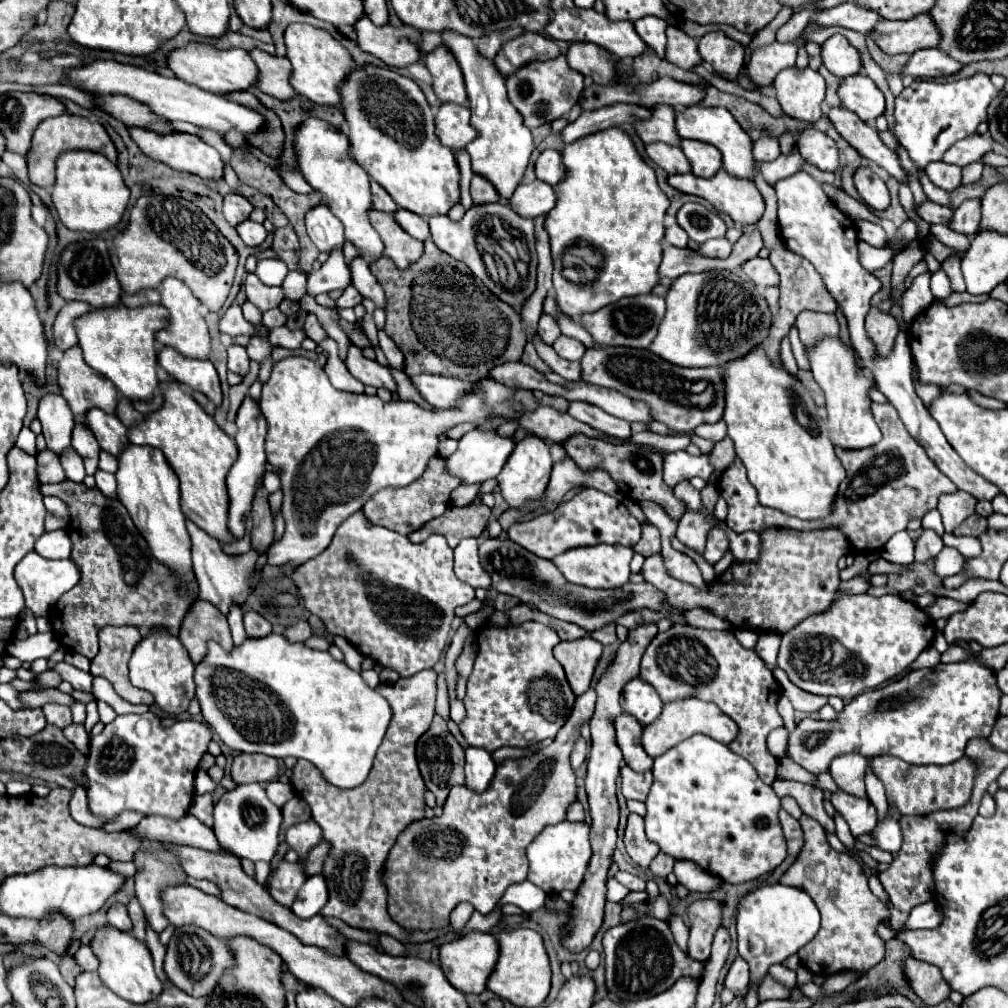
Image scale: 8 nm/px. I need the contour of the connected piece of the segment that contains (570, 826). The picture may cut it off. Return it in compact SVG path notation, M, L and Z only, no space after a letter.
M560 822L556 826L546 826L536 840L528 846L528 880L542 888L546 894L560 894L562 890L576 890L584 878L590 860L590 840L588 840L590 826L576 824L576 822Z

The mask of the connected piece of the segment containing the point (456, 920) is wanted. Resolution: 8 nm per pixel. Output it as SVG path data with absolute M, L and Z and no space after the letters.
M458 904L458 906L452 910L452 914L450 914L450 924L452 924L456 930L464 928L464 924L470 920L472 912L474 912L472 904Z

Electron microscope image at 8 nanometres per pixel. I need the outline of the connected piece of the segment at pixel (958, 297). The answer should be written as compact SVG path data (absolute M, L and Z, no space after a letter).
M964 292L964 294L950 294L948 298L944 298L942 302L944 302L944 306L958 306L958 304L962 304L962 302L984 302L987 300L988 296L972 296L972 294L968 294L968 292Z

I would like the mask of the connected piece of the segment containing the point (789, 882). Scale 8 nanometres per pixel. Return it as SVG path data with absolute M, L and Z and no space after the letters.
M802 816L800 828L804 832L804 848L796 862L782 874L780 884L804 890L822 914L818 934L798 952L802 966L816 976L832 976L846 970L866 972L884 958L884 940L878 936L876 928L890 922L890 908L870 892L862 866L852 856L836 852L826 842L826 832L816 820Z

